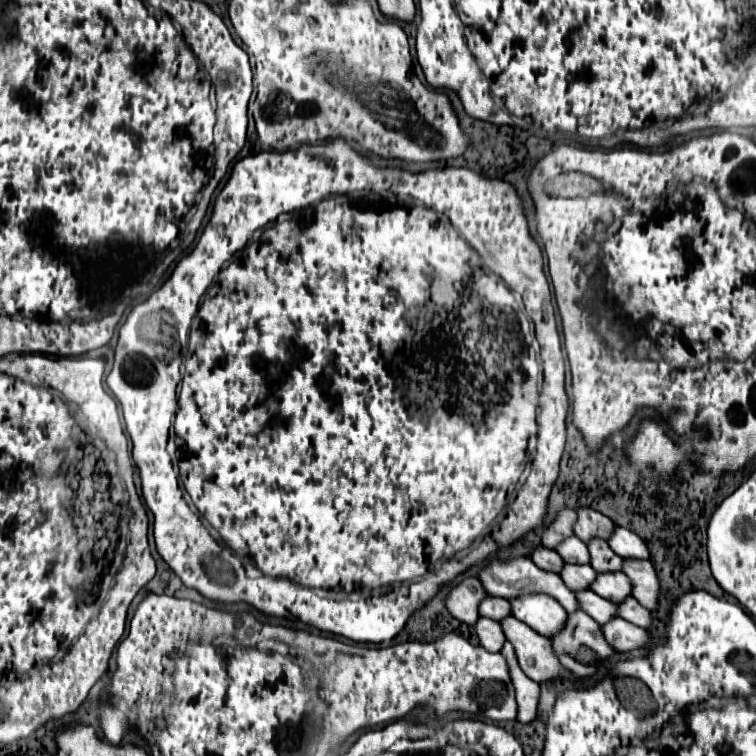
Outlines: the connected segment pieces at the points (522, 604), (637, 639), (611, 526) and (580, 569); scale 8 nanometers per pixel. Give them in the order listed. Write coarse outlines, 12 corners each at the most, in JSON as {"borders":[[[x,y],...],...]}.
{"borders":[[[549,595],[511,601],[513,615],[551,637],[567,623],[567,611]],[[625,619],[603,625],[607,641],[623,653],[651,641],[647,629]],[[579,509],[575,535],[583,543],[607,541],[615,523],[595,509]],[[565,565],[561,579],[573,591],[591,589],[591,565]]]}

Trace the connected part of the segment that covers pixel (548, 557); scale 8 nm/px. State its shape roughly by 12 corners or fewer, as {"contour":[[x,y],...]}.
{"contour":[[537,547],[531,559],[547,571],[559,573],[563,559],[557,551]]}

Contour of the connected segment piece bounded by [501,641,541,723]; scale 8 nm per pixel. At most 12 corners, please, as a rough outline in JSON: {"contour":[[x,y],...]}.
{"contour":[[507,641],[501,649],[517,691],[517,721],[537,717],[541,687],[529,679]]}

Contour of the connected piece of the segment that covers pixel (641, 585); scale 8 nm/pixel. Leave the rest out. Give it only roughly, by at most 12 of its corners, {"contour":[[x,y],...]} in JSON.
{"contour":[[625,559],[633,597],[657,611],[661,587],[653,563]]}

